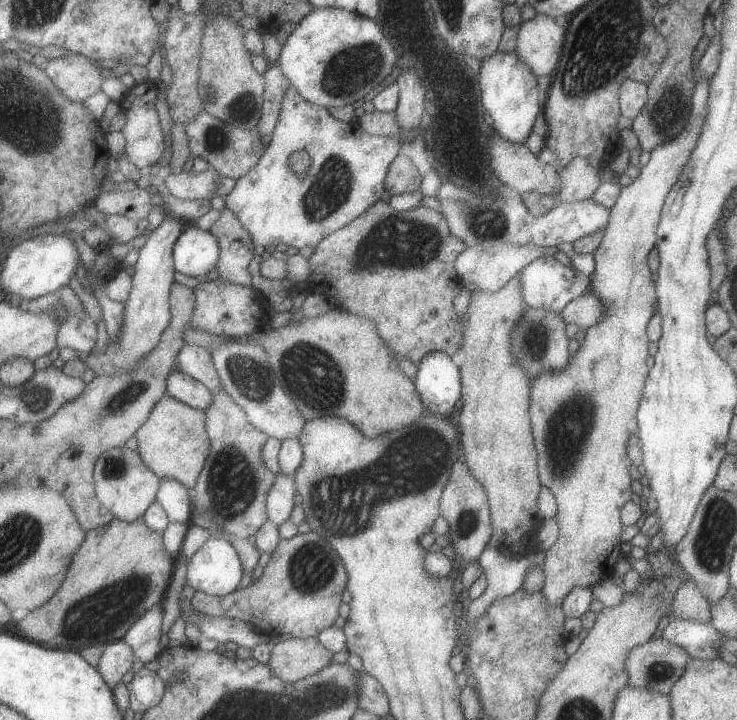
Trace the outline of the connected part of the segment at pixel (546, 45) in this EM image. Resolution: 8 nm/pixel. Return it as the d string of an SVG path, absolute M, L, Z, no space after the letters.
M536 13L535 16L520 24L517 34L517 48L516 52L521 56L521 59L530 65L532 72L539 76L546 76L550 74L558 60L562 56L562 44L564 44L564 36L566 36L566 28L560 26L560 19Z

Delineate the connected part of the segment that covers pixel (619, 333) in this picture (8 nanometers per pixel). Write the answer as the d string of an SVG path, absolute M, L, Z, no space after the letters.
M701 79L697 82L692 99L691 113L685 129L676 138L651 150L650 159L641 169L639 177L634 179L628 186L621 188L616 204L611 208L609 222L605 228L605 235L603 236L600 246L593 252L596 260L596 268L594 272L594 280L592 280L590 288L590 292L592 292L593 296L602 303L603 315L596 321L596 324L590 325L585 329L584 343L579 346L579 349L574 356L569 356L567 365L562 370L543 372L531 383L530 418L537 450L539 479L541 480L541 483L554 494L555 499L557 500L557 515L555 519L559 526L559 537L558 540L547 549L545 563L542 566L545 576L545 585L543 586L542 591L547 598L547 601L552 606L562 606L564 597L572 591L574 587L592 588L595 586L596 582L602 580L604 577L607 577L608 575L616 575L615 564L618 562L618 559L622 558L620 546L623 543L621 534L624 526L621 521L621 510L628 501L636 499L632 485L634 480L630 475L630 467L633 464L630 457L628 457L628 453L626 453L626 448L628 448L628 440L630 440L630 436L632 436L632 434L637 434L639 431L637 412L639 409L639 402L643 395L643 388L650 370L646 363L646 358L648 358L649 355L648 344L650 344L651 341L647 335L647 326L649 320L654 316L654 312L656 312L657 304L655 276L647 263L647 256L650 250L657 246L657 228L661 219L662 207L664 206L666 195L678 180L679 172L685 167L686 161L689 159L692 150L694 150L695 144L698 142L698 137L702 132L707 113L707 100L710 96L710 81L711 79Z

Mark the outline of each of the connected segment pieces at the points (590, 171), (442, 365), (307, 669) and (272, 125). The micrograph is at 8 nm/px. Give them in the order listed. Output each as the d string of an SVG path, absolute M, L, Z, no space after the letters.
M574 157L564 169L560 170L558 198L561 203L577 203L592 199L601 185L599 170L586 159Z
M438 351L429 354L418 366L416 378L429 412L450 416L463 399L463 372L451 354Z
M292 637L274 645L270 665L286 682L297 683L318 674L332 662L334 653L318 637Z
M282 65L268 69L265 73L267 78L267 93L265 102L265 115L259 124L262 134L265 136L267 145L270 146L278 128L283 111L283 102L288 96L288 91L293 87L292 81L284 72Z

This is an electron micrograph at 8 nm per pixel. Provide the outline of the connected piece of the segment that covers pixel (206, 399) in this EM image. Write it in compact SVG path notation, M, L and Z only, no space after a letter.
M180 367L170 375L168 394L206 412L209 411L214 400L213 390Z

